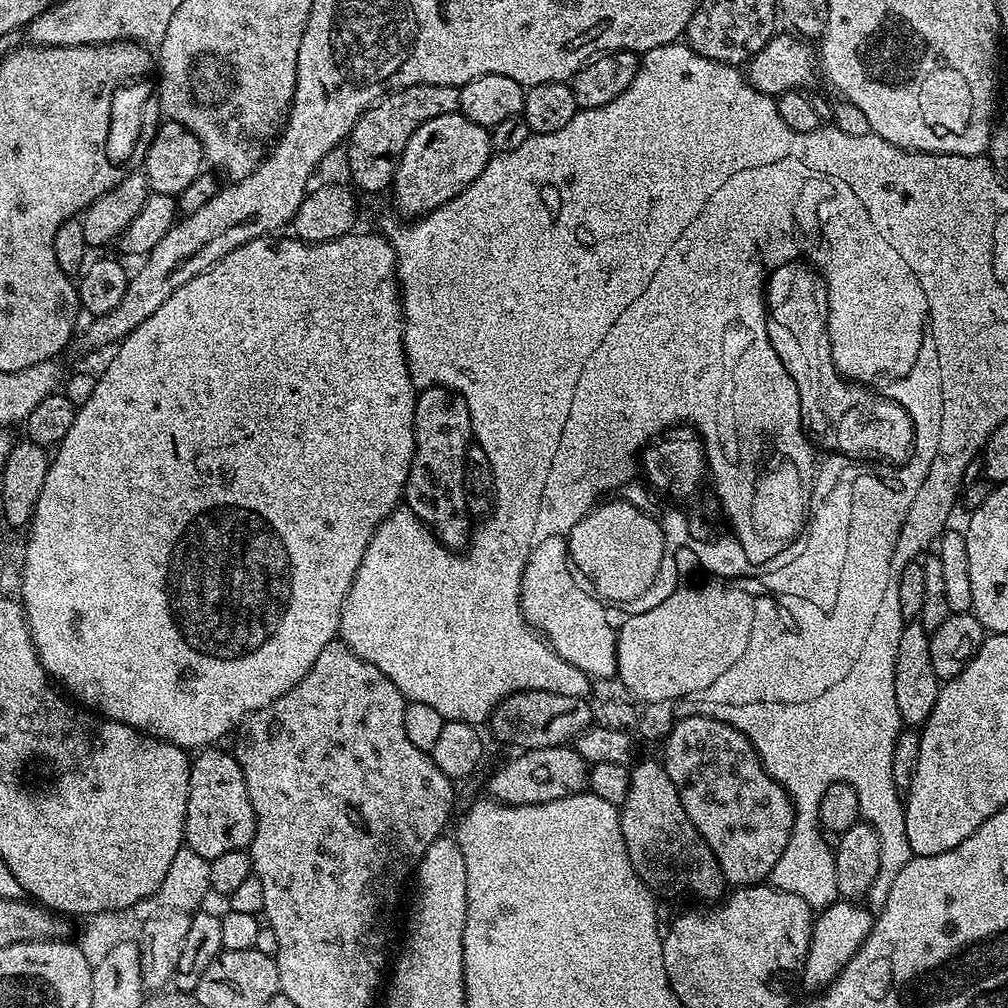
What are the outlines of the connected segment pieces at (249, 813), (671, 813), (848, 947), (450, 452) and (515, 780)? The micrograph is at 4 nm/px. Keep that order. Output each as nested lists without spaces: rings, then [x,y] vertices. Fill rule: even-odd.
[[[209,746],[195,753],[190,764],[188,801],[184,815],[184,844],[211,862],[218,854],[251,849],[256,833],[256,815],[246,790],[246,778],[231,751]]]
[[[659,759],[644,760],[633,763],[630,768],[630,790],[626,794],[626,802],[619,805],[620,829],[626,842],[626,854],[630,854],[630,862],[640,876],[643,884],[647,884],[653,893],[660,891],[673,892],[680,896],[685,892],[688,896],[697,896],[700,900],[716,902],[725,895],[726,881],[710,846],[698,834],[694,822],[686,818],[686,810],[682,810],[682,798],[678,798],[678,790],[674,790],[674,782],[670,782],[670,774],[666,774],[663,763]]]
[[[836,900],[826,908],[819,909],[812,925],[812,937],[804,959],[802,980],[812,990],[823,990],[836,975],[854,958],[854,954],[870,934],[874,915],[863,903],[851,900]]]
[[[443,386],[426,388],[417,395],[414,410],[414,454],[402,500],[409,512],[413,512],[427,528],[431,528],[436,539],[444,547],[453,550],[463,549],[470,540],[470,523],[468,524],[470,497],[464,490],[464,459],[473,440],[470,410],[464,399],[453,388]]]
[[[559,744],[553,748],[539,748],[538,750],[524,750],[513,760],[508,760],[504,768],[500,768],[488,780],[488,792],[497,804],[541,804],[554,802],[558,798],[577,796],[588,787],[589,764],[576,753],[575,747]]]

